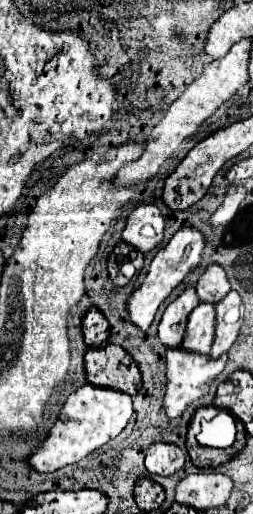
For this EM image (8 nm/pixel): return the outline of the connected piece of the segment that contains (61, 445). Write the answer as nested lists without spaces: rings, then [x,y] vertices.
[[[86,384],[66,398],[46,440],[26,456],[26,462],[30,468],[34,468],[40,474],[54,472],[68,464],[76,464],[78,460],[88,456],[92,450],[104,446],[108,440],[116,438],[128,424],[130,416],[132,416],[130,394]]]

